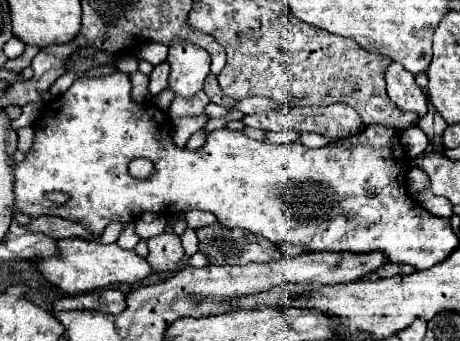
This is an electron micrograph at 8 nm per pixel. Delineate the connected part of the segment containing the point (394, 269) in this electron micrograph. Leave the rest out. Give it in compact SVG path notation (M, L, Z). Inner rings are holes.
M388 262L388 264L384 264L380 270L376 270L376 274L382 276L382 278L398 276L398 274L410 274L410 272L414 272L412 266L408 266L408 264L392 264L392 262Z

